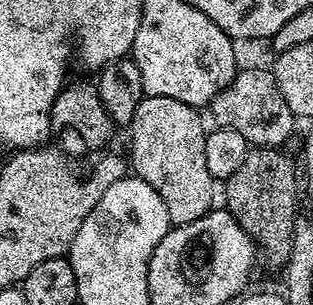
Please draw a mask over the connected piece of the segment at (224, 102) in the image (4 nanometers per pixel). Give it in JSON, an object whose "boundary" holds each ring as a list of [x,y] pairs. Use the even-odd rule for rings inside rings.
{"boundary":[[[249,67],[238,70],[237,76],[227,85],[227,89],[213,98],[211,112],[218,128],[235,130],[241,133],[249,145],[255,147],[281,147],[293,135],[295,117],[279,93],[272,70],[261,67]]]}

